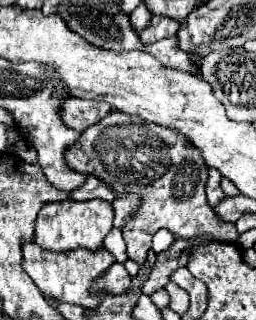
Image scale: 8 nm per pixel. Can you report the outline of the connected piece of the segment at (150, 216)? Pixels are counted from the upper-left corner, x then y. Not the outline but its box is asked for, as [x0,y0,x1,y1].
[65,109,239,265]

